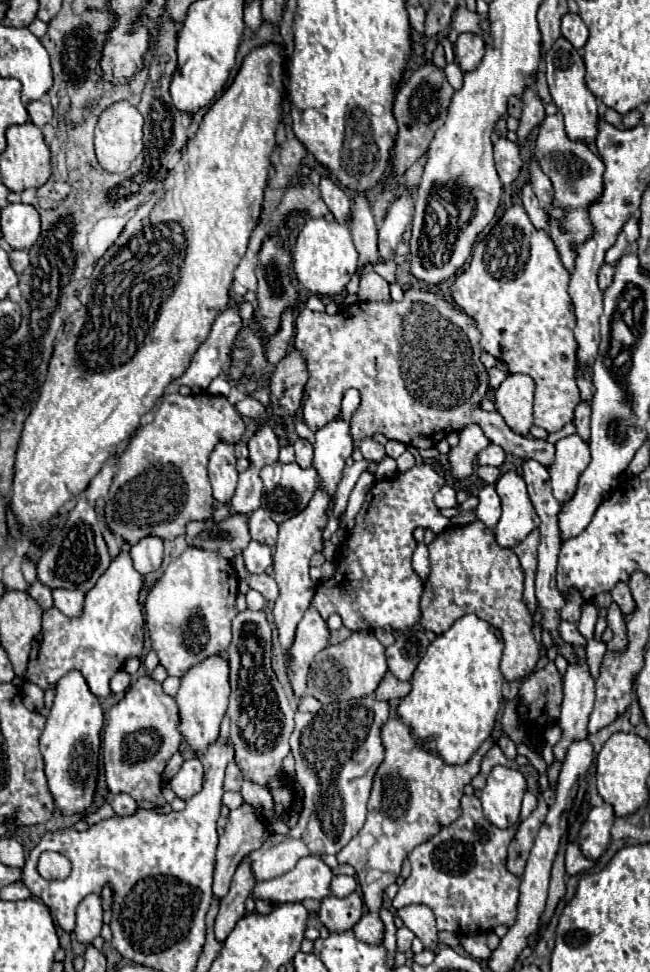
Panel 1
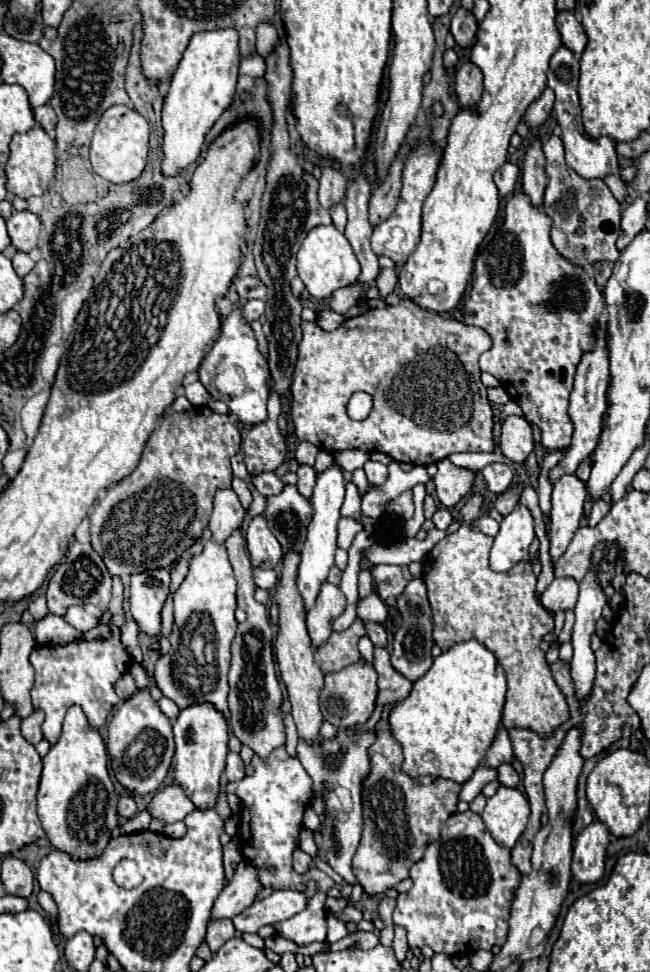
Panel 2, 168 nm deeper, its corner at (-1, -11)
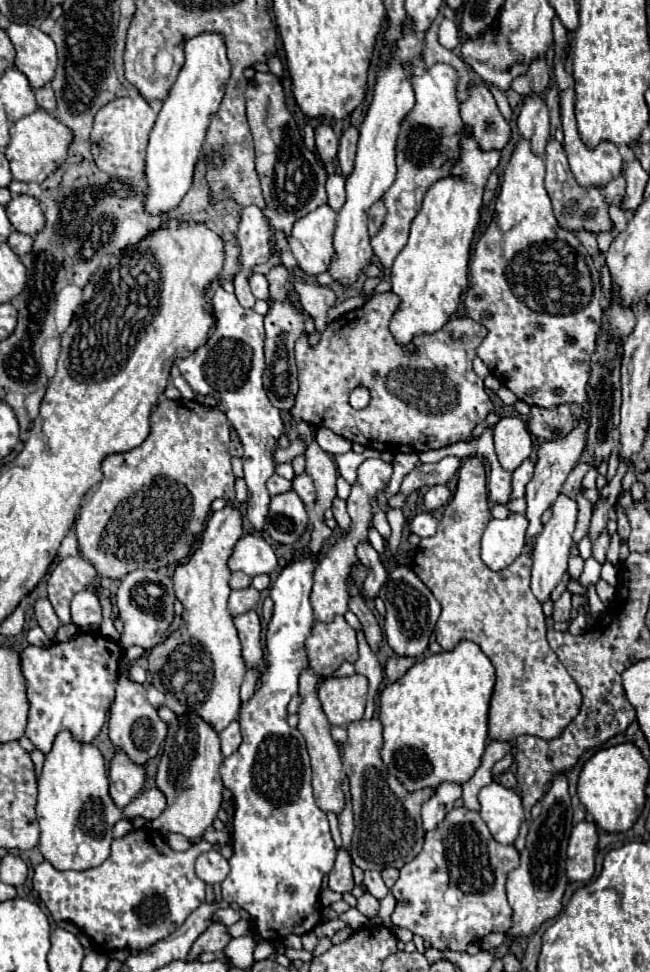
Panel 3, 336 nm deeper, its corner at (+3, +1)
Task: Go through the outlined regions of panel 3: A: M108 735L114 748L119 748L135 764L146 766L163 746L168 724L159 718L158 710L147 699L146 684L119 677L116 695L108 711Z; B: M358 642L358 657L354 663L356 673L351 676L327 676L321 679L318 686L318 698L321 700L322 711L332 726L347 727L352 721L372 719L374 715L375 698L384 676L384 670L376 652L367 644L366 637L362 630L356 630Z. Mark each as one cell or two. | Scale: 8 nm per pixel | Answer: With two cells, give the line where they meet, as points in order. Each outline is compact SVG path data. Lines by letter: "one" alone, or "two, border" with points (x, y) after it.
A: one
B: two, border (356, 672), (362, 674), (368, 681), (367, 697), (363, 711), (364, 717)

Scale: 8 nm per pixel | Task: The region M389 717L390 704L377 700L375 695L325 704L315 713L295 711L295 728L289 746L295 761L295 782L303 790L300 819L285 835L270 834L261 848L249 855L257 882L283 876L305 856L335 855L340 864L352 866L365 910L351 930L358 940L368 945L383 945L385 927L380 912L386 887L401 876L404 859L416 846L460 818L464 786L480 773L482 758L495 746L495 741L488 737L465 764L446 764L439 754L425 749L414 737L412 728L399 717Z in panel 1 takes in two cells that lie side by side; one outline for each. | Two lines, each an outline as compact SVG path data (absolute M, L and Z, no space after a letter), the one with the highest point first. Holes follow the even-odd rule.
M375 695L351 698L342 702L325 704L315 713L295 711L295 728L289 738L289 746L295 761L295 782L303 790L303 807L300 819L285 835L273 832L261 848L249 855L257 882L283 876L305 856L336 855L364 826L374 775L384 761L382 727L390 717L390 704L377 700Z
M399 717L388 719L382 727L382 743L384 761L374 775L364 826L335 855L340 864L348 864L356 870L355 879L361 888L365 910L351 930L358 940L368 945L383 945L385 927L380 912L386 887L401 876L404 859L416 846L460 818L464 786L480 773L482 758L495 746L495 741L488 737L465 764L446 764L439 754L425 749L414 737L412 728Z

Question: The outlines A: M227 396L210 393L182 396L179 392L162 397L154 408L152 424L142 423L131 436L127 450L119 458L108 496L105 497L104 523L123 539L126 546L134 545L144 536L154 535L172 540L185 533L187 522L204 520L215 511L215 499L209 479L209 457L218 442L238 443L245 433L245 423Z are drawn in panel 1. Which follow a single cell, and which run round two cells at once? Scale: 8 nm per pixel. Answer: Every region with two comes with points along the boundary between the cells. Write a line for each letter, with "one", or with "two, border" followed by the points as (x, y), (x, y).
A: one

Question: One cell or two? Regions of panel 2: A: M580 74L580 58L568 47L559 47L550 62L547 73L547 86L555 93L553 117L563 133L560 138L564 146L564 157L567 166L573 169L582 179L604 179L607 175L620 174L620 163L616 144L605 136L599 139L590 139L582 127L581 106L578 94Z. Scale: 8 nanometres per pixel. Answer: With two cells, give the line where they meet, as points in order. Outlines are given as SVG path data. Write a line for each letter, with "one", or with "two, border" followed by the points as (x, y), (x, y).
A: one

